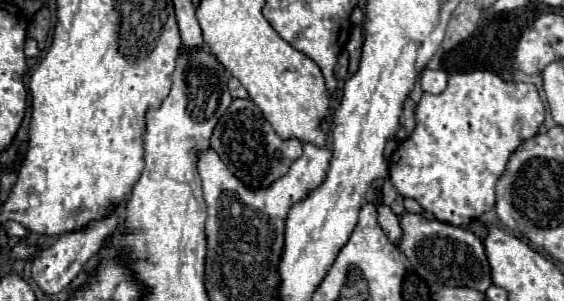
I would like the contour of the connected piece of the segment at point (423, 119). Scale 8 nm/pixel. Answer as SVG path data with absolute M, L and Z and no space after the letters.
M471 71L451 74L447 89L439 95L423 93L415 115L417 127L413 135L391 157L389 179L401 197L415 199L435 219L465 227L495 207L495 183L519 143L539 133L545 107L533 83L507 83L493 71Z

